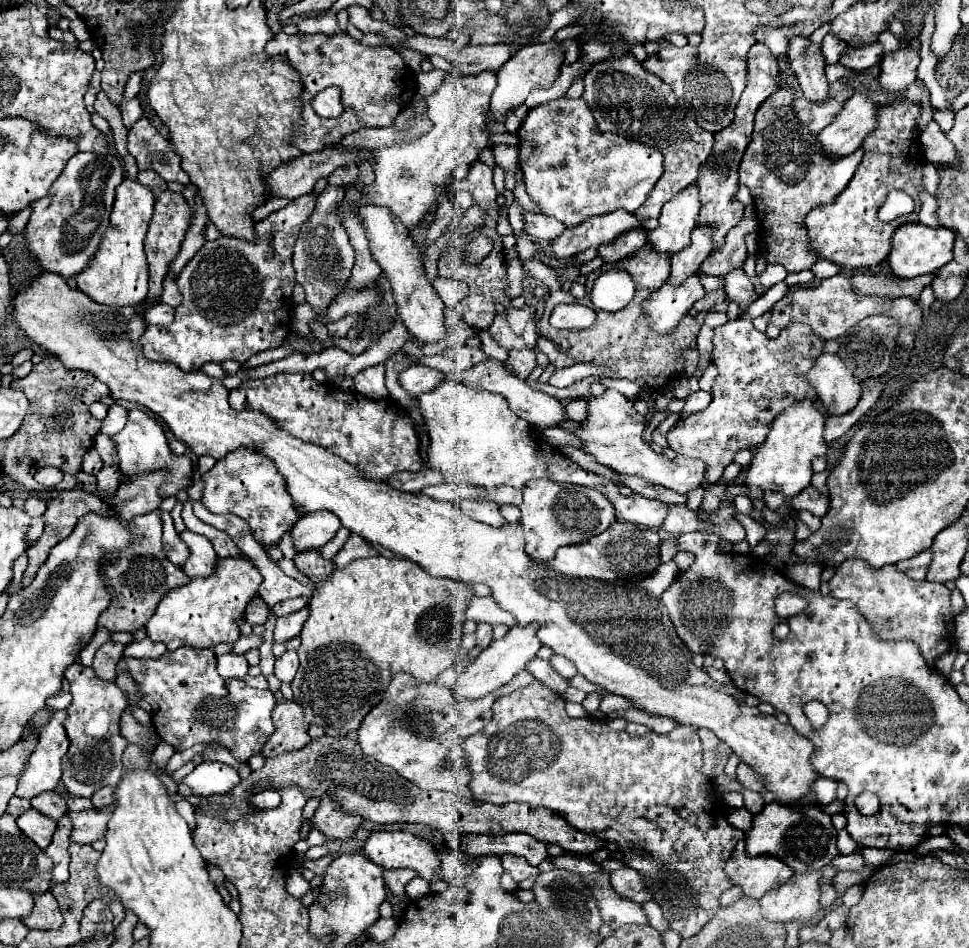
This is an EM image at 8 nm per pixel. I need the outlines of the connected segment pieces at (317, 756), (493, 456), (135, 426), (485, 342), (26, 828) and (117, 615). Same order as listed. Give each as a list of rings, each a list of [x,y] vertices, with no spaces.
[[[324,735],[320,739],[310,741],[306,747],[294,753],[282,753],[278,757],[266,759],[260,771],[252,771],[248,779],[240,781],[226,795],[212,795],[208,801],[200,805],[202,811],[210,811],[222,819],[236,821],[242,815],[254,809],[246,803],[250,795],[250,787],[260,779],[268,779],[276,789],[282,789],[290,783],[298,783],[308,797],[322,797],[324,793],[332,793],[348,813],[358,813],[364,819],[376,823],[424,823],[432,829],[446,833],[484,833],[484,835],[506,835],[506,833],[528,833],[544,843],[556,843],[562,849],[578,855],[590,855],[598,851],[604,841],[596,835],[586,835],[570,827],[560,815],[550,809],[534,809],[526,803],[508,803],[502,807],[490,803],[466,803],[458,799],[454,793],[442,789],[420,789],[400,777],[394,769],[374,761],[372,757],[364,757],[360,745],[350,737],[330,737]]]
[[[452,375],[446,377],[446,381],[442,385],[438,385],[438,389],[430,391],[430,393],[422,393],[422,397],[418,397],[418,403],[424,411],[424,419],[426,419],[426,427],[430,433],[430,449],[428,449],[428,465],[434,469],[440,469],[446,475],[448,483],[470,483],[476,487],[482,487],[488,491],[488,499],[504,505],[522,505],[522,489],[528,481],[532,479],[550,479],[550,481],[558,481],[558,483],[574,483],[574,485],[584,485],[584,487],[592,487],[600,493],[604,493],[616,511],[616,519],[618,521],[628,521],[628,523],[636,523],[636,525],[644,525],[644,527],[662,527],[664,517],[668,515],[670,505],[662,503],[662,501],[650,501],[642,495],[630,495],[630,497],[622,497],[618,493],[618,485],[608,481],[606,477],[600,477],[596,473],[584,471],[582,467],[578,467],[574,461],[570,461],[568,457],[560,455],[558,449],[546,445],[542,447],[540,441],[534,441],[532,437],[532,427],[522,421],[516,413],[510,411],[506,399],[498,393],[490,393],[486,389],[474,389],[468,385],[462,385],[460,381],[454,381]]]
[[[130,409],[128,411],[128,421],[124,425],[124,429],[120,433],[116,433],[112,437],[114,445],[116,445],[116,455],[120,459],[118,467],[124,475],[132,475],[132,473],[144,473],[144,471],[154,471],[154,469],[164,469],[168,467],[170,469],[170,477],[168,481],[162,485],[162,495],[164,497],[170,497],[170,495],[176,495],[180,489],[186,489],[188,483],[190,483],[190,469],[192,469],[192,463],[186,455],[174,455],[168,447],[168,441],[166,441],[166,435],[164,435],[164,429],[162,425],[152,419],[150,415],[146,415],[144,411],[140,409]]]
[[[488,329],[478,331],[476,335],[480,337],[482,351],[484,351],[488,357],[492,357],[492,359],[496,359],[496,361],[506,361],[506,357],[508,357],[508,349],[500,347],[500,345],[492,339],[492,335],[490,335],[490,331],[488,331]]]
[[[28,809],[26,813],[22,813],[16,819],[16,823],[18,823],[20,831],[26,833],[26,837],[30,837],[40,849],[46,849],[50,845],[52,835],[56,831],[56,821],[38,813],[36,809]]]
[[[156,509],[152,513],[134,517],[130,521],[130,531],[134,533],[132,545],[124,553],[120,553],[112,561],[108,561],[104,567],[106,581],[110,583],[110,589],[112,589],[112,601],[110,601],[110,607],[100,615],[98,625],[106,627],[108,631],[134,633],[134,631],[142,629],[146,625],[146,621],[152,617],[152,613],[156,611],[160,599],[170,589],[186,585],[190,581],[186,577],[186,573],[178,565],[172,565],[166,559],[166,555],[162,553],[160,513],[162,513],[162,509]]]

